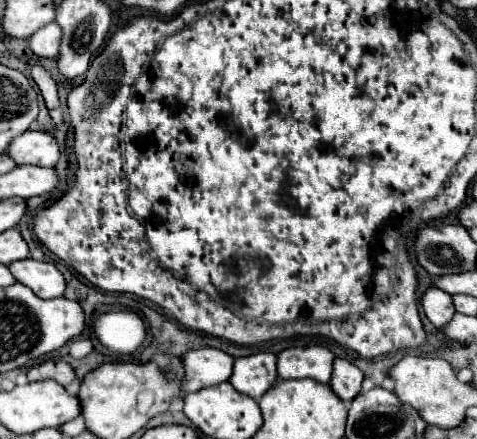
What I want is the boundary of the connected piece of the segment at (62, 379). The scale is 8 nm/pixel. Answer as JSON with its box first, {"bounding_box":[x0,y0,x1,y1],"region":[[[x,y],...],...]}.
{"bounding_box":[27,361,75,387],"region":[[[45,361],[41,365],[35,365],[27,371],[27,379],[29,381],[45,381],[45,379],[53,379],[59,385],[67,387],[73,379],[75,379],[75,371],[69,363],[65,361]]]}

